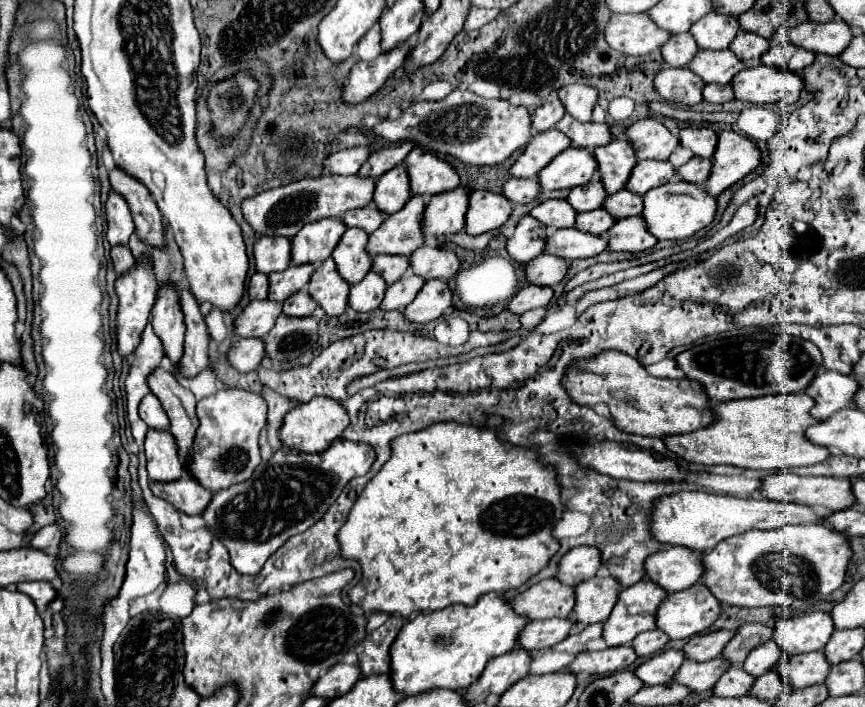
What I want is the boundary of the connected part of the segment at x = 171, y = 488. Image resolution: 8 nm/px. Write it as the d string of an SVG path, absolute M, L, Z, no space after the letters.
M183 476L171 484L151 482L151 490L155 496L167 500L175 510L183 514L203 514L203 508L207 508L207 502L211 502L213 496L189 476Z

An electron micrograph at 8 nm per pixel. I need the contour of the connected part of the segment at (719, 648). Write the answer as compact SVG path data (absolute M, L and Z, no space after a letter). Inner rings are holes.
M715 630L715 632L699 634L699 636L693 636L683 646L683 652L689 660L695 660L695 662L713 660L723 652L723 648L729 644L731 636L735 636L735 630Z

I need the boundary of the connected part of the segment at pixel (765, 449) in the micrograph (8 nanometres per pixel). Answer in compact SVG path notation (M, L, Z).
M771 394L763 398L741 398L719 402L713 406L715 420L691 434L675 434L661 438L669 452L679 456L689 464L729 464L737 468L751 470L787 470L795 466L809 466L823 462L829 456L829 450L817 446L805 438L805 428L815 424L809 416L813 398L807 394Z

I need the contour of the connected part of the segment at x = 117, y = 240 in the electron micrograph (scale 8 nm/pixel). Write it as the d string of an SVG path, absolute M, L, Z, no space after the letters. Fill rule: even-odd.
M111 190L111 196L105 204L107 214L107 240L111 246L115 244L127 244L129 236L135 230L135 224L131 220L131 212L127 208L127 202Z

